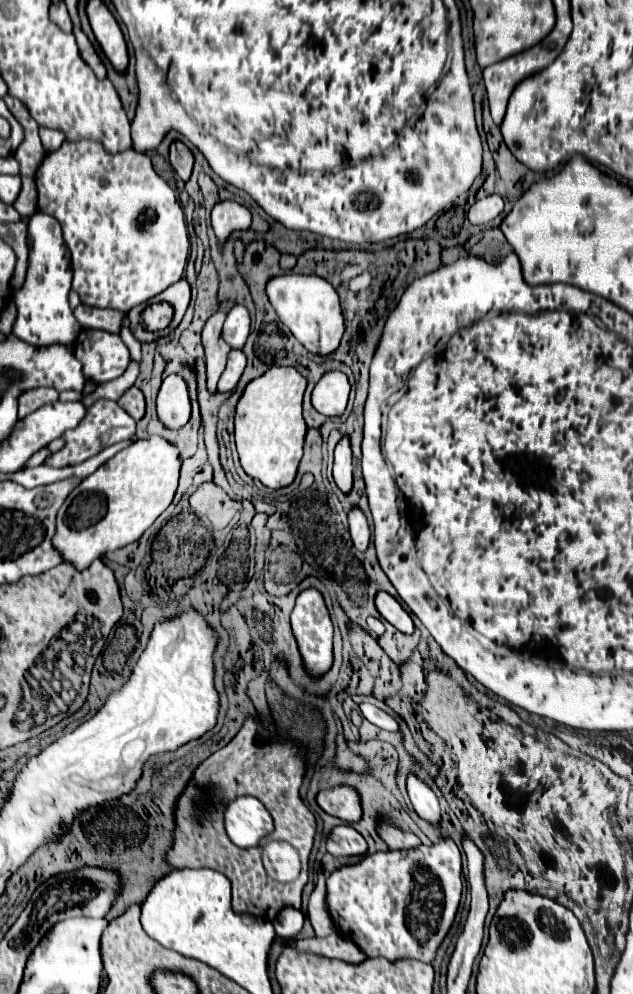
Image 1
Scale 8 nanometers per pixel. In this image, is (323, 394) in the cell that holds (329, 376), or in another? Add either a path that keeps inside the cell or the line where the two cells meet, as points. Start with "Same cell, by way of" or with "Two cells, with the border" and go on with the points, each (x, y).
Same cell, by way of (323, 385)

